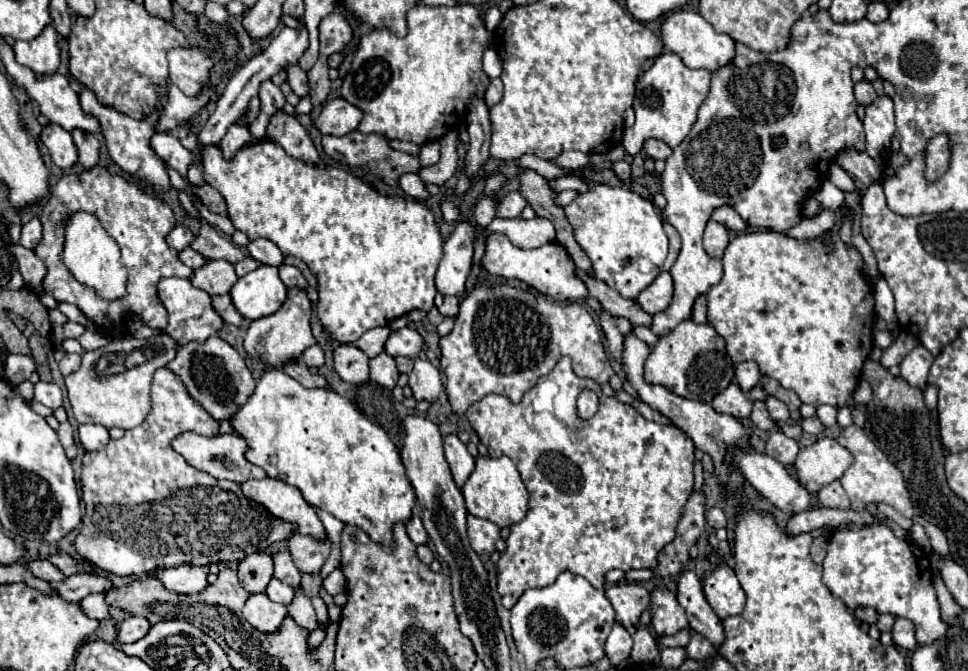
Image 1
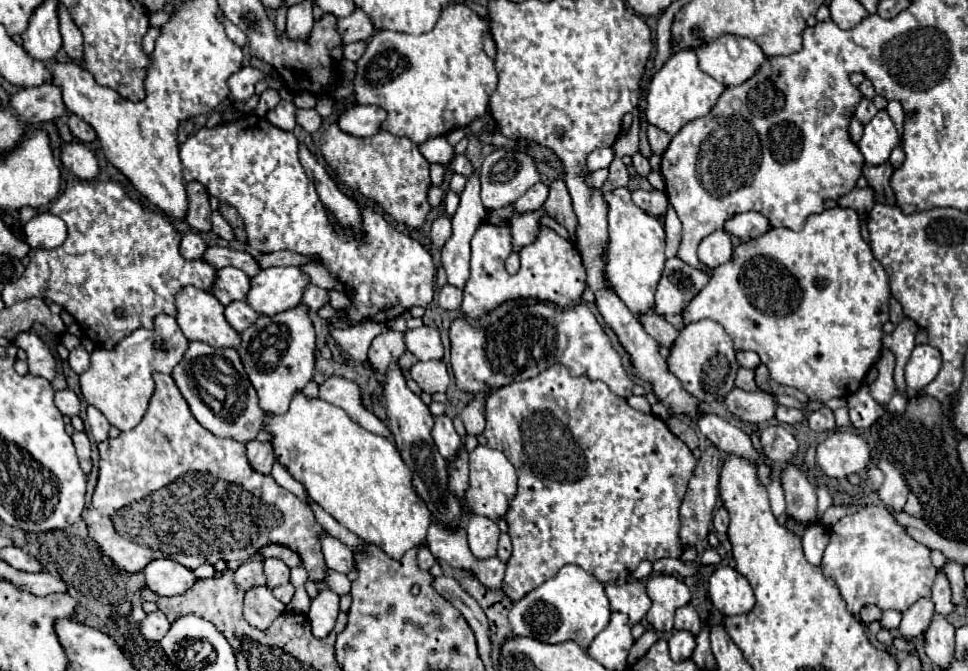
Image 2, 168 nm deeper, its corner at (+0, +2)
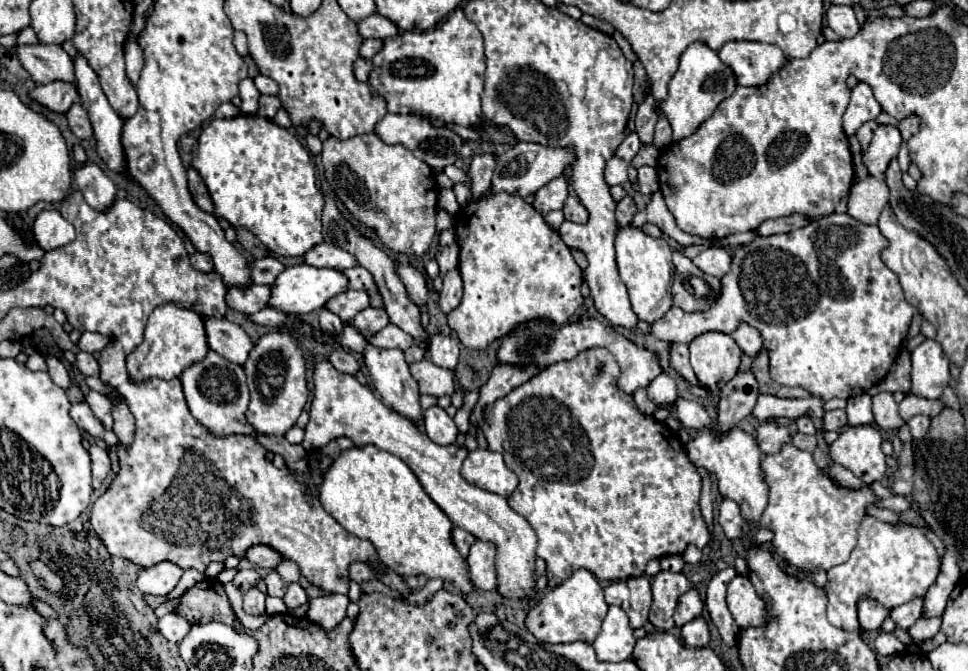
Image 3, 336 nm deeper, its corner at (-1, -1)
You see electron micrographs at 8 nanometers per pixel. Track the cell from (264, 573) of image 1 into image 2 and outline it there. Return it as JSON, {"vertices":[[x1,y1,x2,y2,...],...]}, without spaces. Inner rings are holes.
{"vertices":[[249,560,241,564,235,570,235,584,241,590,249,590,253,586,263,586,265,584,265,574,263,574,263,562,261,560]]}

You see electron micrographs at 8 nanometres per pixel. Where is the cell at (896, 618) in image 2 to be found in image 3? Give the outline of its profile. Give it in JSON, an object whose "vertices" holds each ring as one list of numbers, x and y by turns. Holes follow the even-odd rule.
{"vertices":[[910,601,908,605,900,605,890,611,890,619,898,629,910,629,920,619,920,601]]}

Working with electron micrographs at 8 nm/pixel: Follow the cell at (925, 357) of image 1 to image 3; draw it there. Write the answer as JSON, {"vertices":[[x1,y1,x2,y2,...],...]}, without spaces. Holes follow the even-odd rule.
{"vertices":[[926,339,912,351,912,387,910,393,924,399,940,399,948,387,948,359,934,339]]}

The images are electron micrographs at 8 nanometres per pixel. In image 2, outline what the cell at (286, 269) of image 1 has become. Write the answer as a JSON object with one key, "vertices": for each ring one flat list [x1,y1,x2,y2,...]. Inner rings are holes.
{"vertices":[[315,284,305,290,305,296,303,296,303,304,309,306,311,312,319,312,325,304,329,304,329,292,323,290,323,288,317,288]]}

